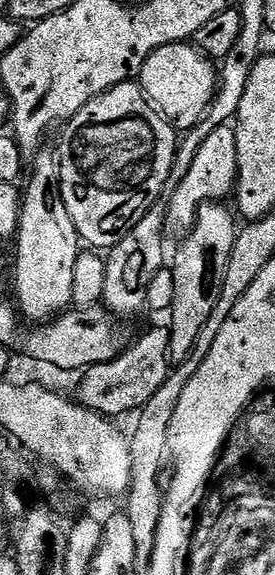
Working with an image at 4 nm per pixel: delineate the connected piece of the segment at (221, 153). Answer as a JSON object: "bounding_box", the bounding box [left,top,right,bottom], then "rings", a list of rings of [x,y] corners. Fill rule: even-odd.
{"bounding_box":[164,124,238,239],"rings":[[[231,124],[218,127],[198,147],[198,155],[194,155],[194,163],[190,163],[190,171],[180,182],[175,184],[176,191],[172,199],[166,203],[164,214],[164,232],[169,238],[183,239],[194,227],[200,206],[209,203],[220,203],[233,196],[236,188],[236,172],[238,171],[238,143],[236,131]]]}

